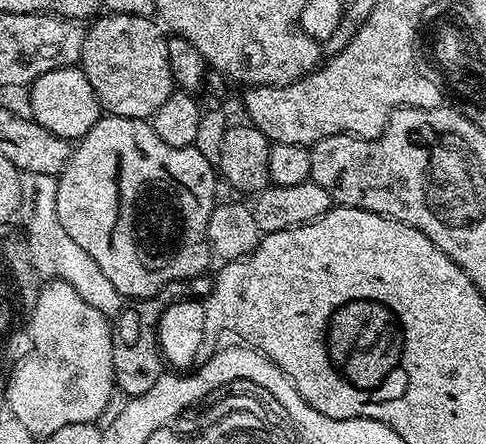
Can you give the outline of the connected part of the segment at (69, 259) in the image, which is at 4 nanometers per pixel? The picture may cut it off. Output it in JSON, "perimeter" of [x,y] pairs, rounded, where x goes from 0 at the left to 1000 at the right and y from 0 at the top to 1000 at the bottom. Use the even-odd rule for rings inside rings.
{"perimeter":[[[41,392],[41,475],[37,505],[51,532],[58,534],[58,568],[66,577],[66,601],[84,624],[132,631],[160,658],[185,689],[210,698],[224,716],[237,714],[251,691],[251,669],[235,653],[230,637],[202,608],[202,590],[128,518],[128,500],[119,500],[119,464],[115,439],[117,399],[103,392]],[[91,619],[91,622],[88,622]]]}

